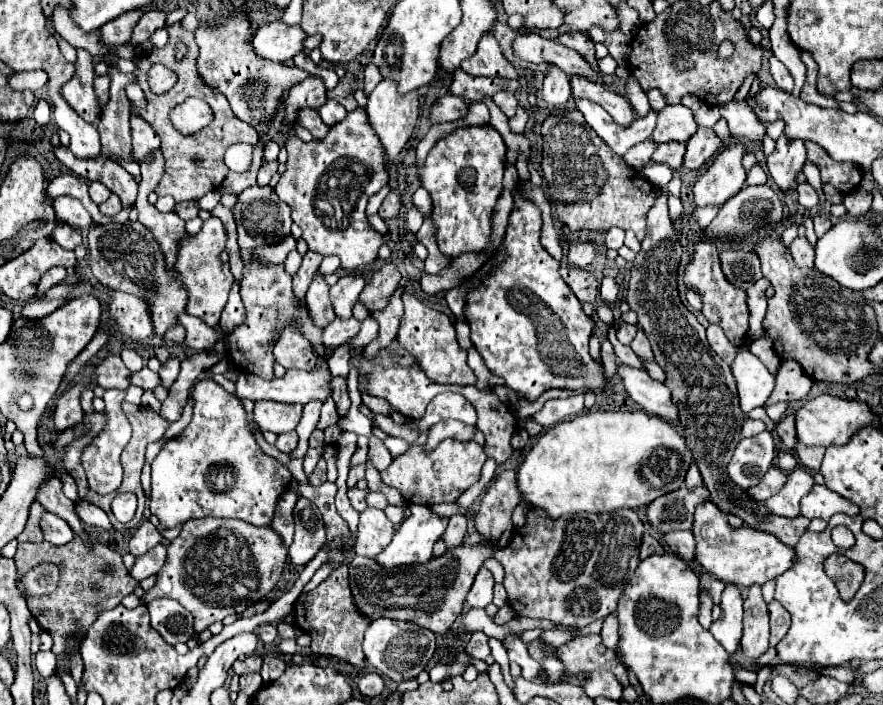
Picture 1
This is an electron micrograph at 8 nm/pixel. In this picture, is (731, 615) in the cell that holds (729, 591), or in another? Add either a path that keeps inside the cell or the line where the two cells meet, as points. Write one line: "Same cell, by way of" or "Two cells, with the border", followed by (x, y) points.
Same cell, by way of (729, 603)

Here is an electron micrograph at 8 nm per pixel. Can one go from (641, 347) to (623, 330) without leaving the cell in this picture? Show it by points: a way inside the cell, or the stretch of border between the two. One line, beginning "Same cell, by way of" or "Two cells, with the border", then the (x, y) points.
Two cells, with the border (630, 346), (630, 343), (632, 343), (634, 337), (636, 336), (638, 325)

